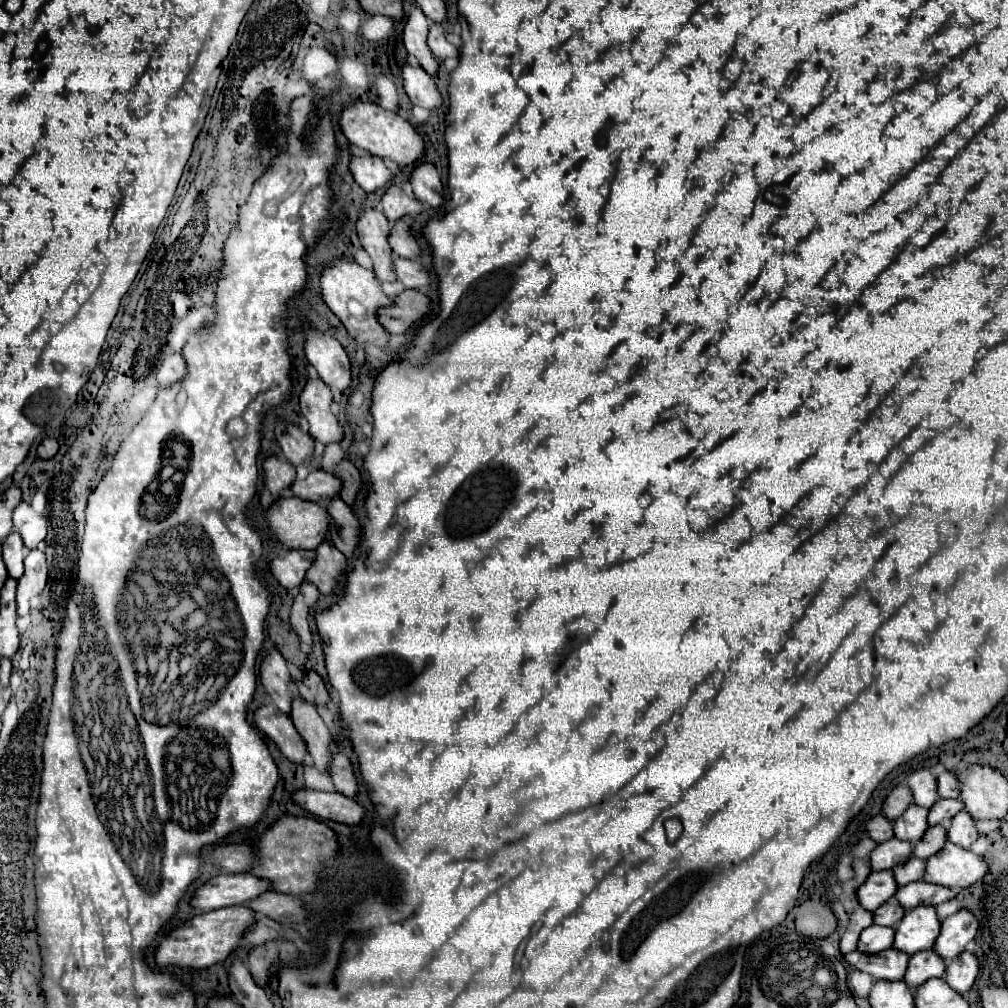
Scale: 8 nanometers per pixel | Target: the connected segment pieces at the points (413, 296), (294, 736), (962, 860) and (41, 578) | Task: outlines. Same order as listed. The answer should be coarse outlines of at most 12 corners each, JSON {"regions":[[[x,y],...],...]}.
{"regions":[[[405,290],[379,310],[391,334],[405,334],[431,314],[431,300]],[[275,704],[255,712],[255,724],[293,762],[303,762],[305,740]],[[945,842],[923,880],[961,890],[985,876],[981,856]],[[41,550],[25,558],[17,580],[17,614],[29,612],[29,600],[47,584],[47,562]]]}

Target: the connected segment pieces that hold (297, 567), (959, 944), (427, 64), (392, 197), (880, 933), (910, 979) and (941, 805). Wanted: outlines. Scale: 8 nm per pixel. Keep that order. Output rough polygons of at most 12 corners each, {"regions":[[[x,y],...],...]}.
{"regions":[[[291,550],[271,564],[285,588],[299,588],[315,550]],[[959,910],[941,924],[933,950],[951,962],[977,934],[977,920]],[[411,6],[403,42],[431,76],[439,62],[427,46],[429,20]],[[397,184],[383,196],[389,224],[407,214],[419,214],[423,204],[409,198]],[[869,926],[861,932],[857,948],[877,954],[891,948],[893,928]],[[933,950],[909,958],[903,982],[911,990],[943,978],[945,962]],[[939,800],[929,808],[927,824],[951,820],[961,810],[959,800]]]}

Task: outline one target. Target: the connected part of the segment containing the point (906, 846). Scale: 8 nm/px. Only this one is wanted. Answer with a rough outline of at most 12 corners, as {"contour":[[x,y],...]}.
{"contour":[[891,838],[871,852],[871,870],[889,870],[911,856],[911,844]]}

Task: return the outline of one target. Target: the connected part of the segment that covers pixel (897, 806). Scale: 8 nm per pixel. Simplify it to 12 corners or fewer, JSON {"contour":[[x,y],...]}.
{"contour":[[895,786],[883,802],[889,820],[911,804],[911,790]]}

